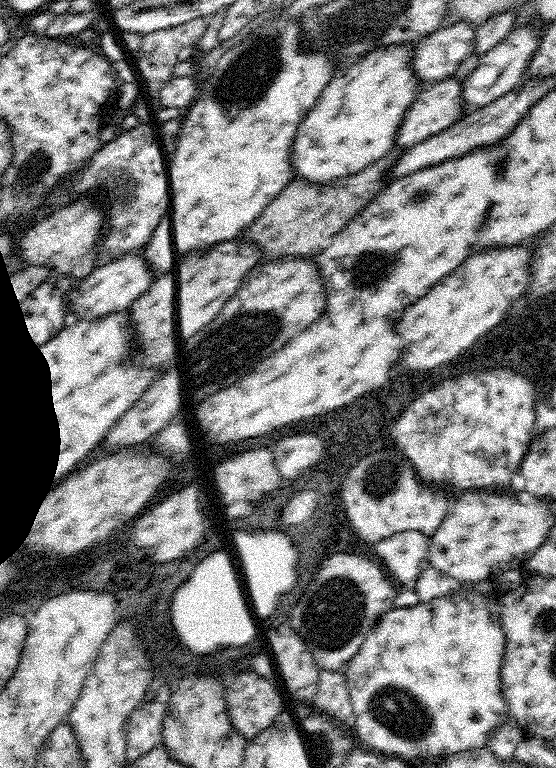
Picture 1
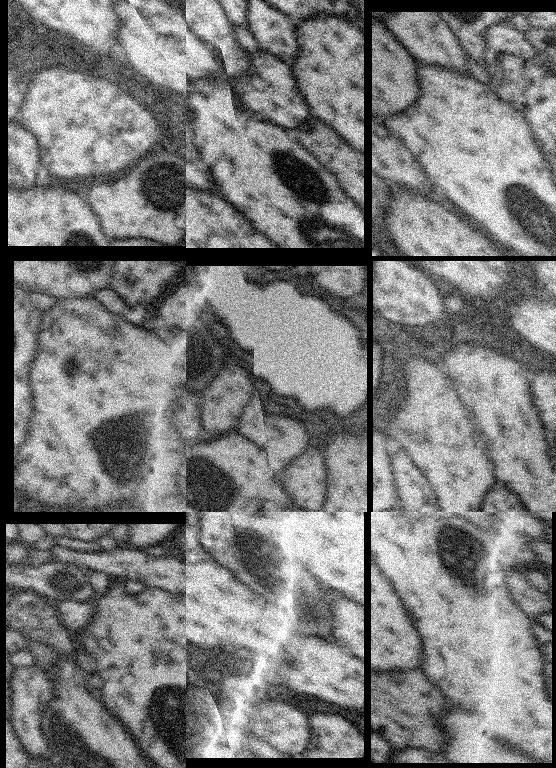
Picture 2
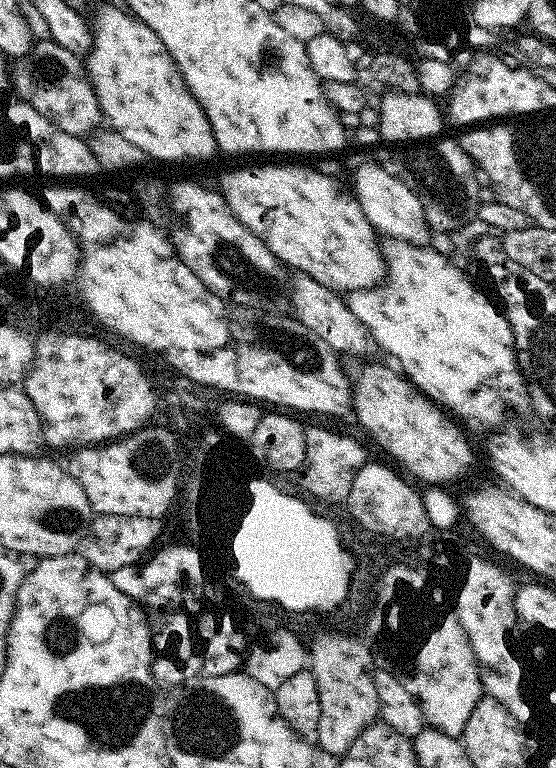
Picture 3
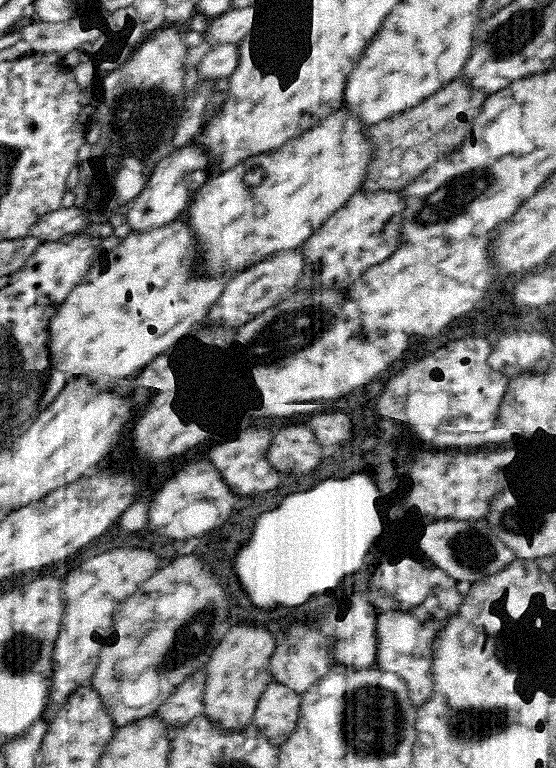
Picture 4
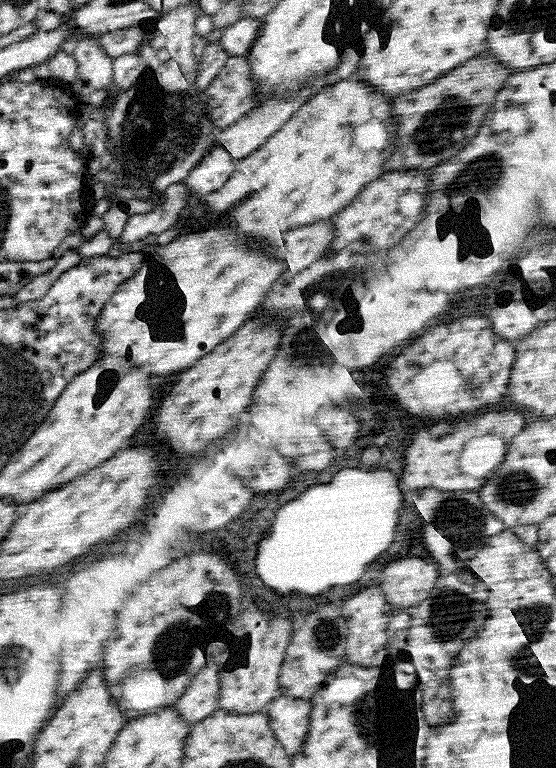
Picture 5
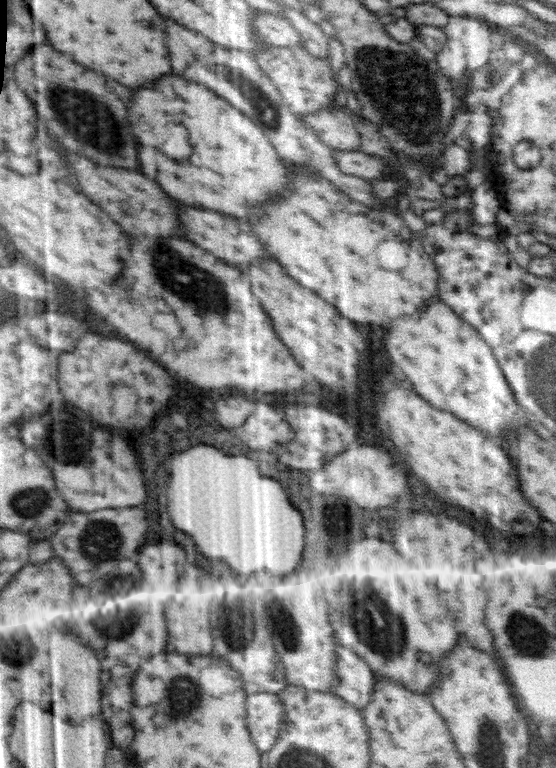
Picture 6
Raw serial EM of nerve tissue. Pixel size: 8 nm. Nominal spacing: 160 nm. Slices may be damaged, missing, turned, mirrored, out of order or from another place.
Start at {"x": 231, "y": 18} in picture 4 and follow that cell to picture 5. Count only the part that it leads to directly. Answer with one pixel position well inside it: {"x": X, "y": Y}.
{"x": 260, "y": 4}

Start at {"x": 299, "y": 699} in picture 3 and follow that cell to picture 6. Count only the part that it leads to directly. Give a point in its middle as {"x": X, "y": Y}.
{"x": 263, "y": 712}

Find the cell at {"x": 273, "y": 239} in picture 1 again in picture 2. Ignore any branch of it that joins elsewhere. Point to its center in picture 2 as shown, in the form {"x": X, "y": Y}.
{"x": 400, "y": 705}

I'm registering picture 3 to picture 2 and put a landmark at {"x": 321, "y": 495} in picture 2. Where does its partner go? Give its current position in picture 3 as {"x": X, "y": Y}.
{"x": 321, "y": 714}

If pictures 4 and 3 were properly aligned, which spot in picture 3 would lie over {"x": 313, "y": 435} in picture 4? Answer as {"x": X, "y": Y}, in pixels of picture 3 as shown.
{"x": 254, "y": 417}

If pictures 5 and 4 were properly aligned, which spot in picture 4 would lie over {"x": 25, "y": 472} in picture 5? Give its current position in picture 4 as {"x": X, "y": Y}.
{"x": 36, "y": 453}

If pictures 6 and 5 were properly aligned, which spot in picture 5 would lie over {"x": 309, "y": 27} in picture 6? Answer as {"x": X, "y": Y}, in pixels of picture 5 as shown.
{"x": 236, "y": 19}

